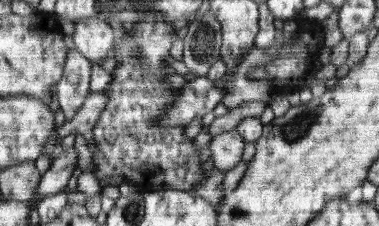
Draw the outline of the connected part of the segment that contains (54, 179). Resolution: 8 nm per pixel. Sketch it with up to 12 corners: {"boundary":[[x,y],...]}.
{"boundary":[[76,150],[59,151],[41,175],[32,201],[66,192]]}

